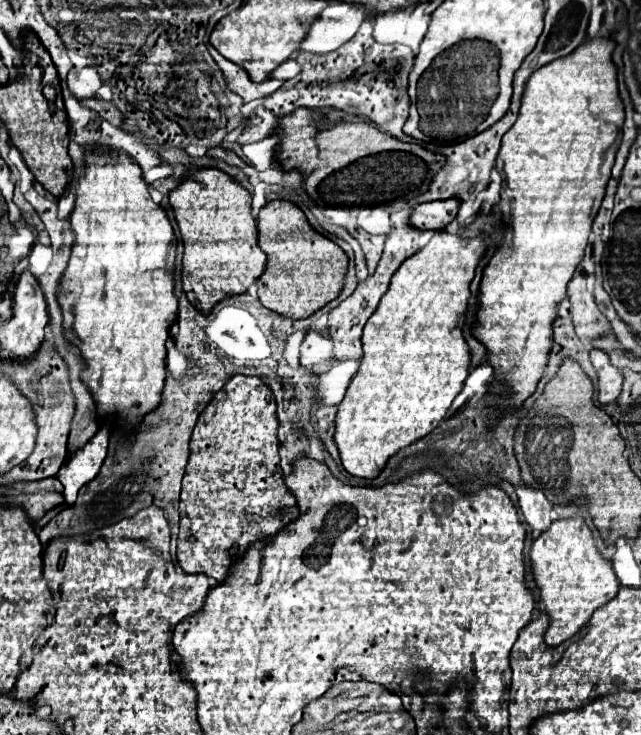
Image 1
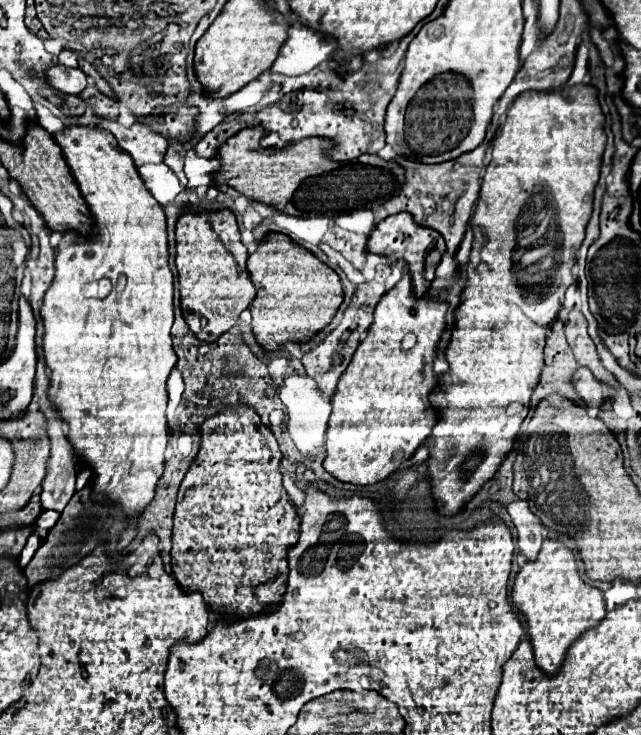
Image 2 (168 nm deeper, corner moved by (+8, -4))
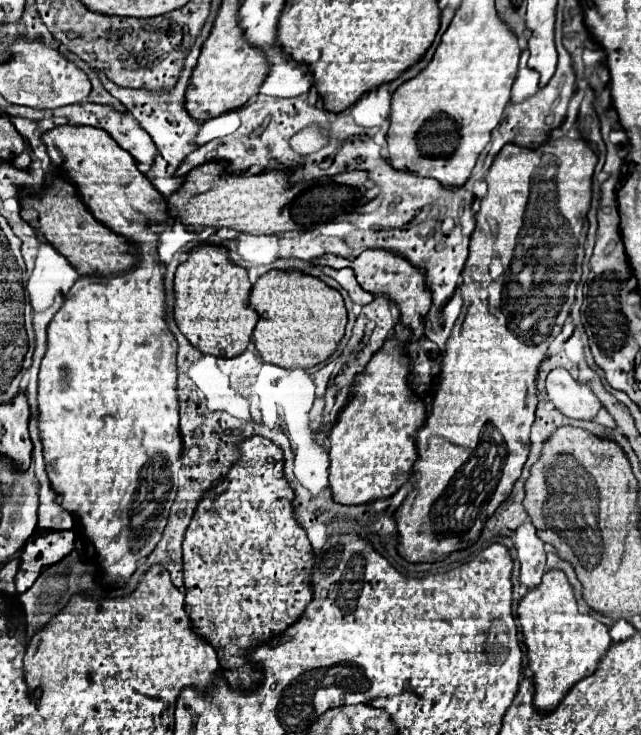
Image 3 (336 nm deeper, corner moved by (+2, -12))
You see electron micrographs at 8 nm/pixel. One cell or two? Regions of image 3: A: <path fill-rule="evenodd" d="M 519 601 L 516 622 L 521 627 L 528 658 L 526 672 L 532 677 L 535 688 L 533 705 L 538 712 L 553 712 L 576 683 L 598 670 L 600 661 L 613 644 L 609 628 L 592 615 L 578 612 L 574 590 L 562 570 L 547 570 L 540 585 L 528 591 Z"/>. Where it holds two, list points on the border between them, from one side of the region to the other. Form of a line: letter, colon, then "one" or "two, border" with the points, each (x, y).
A: one

